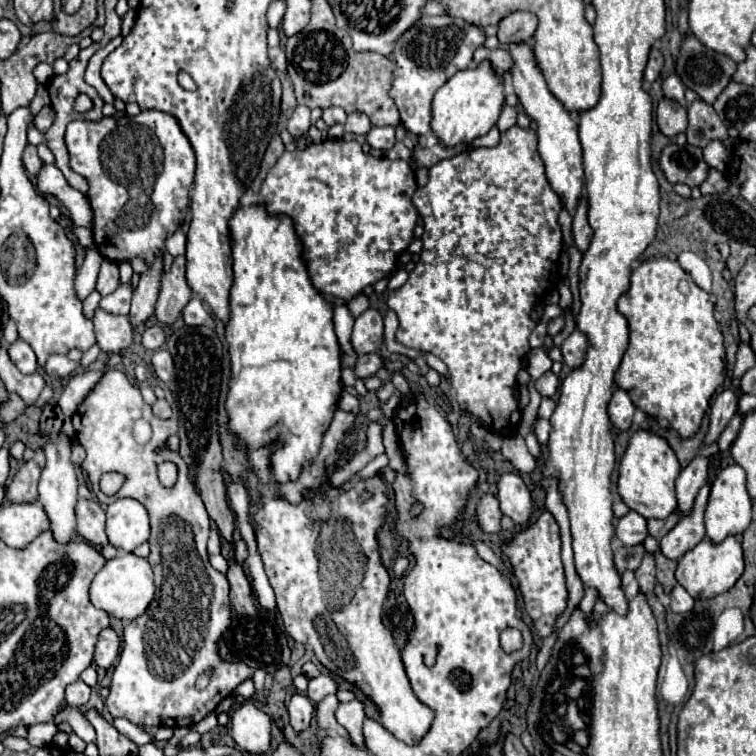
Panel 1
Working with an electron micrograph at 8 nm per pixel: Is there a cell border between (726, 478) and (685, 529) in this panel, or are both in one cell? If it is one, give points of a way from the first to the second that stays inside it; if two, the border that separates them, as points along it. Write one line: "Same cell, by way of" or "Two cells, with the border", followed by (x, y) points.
Two cells, with the border (706, 536), (704, 514), (708, 502), (710, 501), (709, 495), (712, 483)

